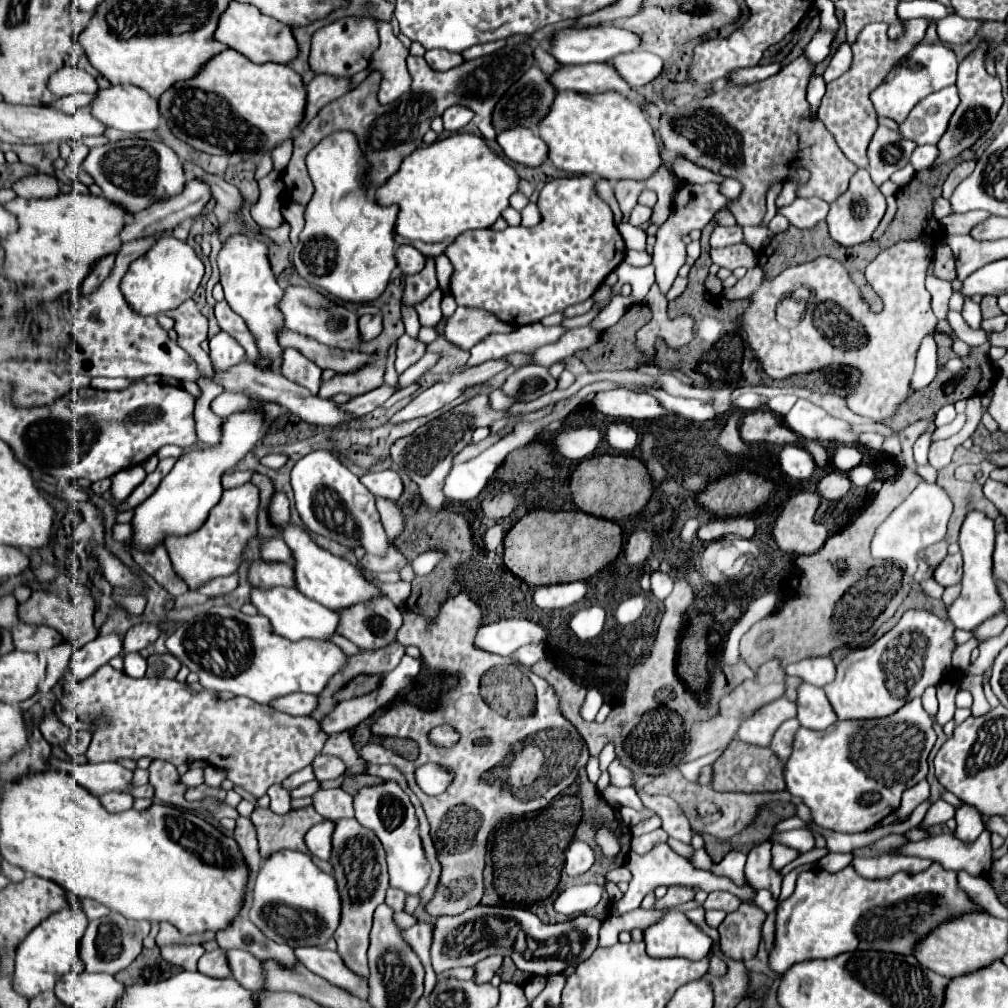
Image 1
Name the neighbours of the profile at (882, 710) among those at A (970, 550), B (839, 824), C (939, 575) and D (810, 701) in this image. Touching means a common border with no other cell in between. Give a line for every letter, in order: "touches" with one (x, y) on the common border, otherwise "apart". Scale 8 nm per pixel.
A: touches (951, 623)
B: touches (880, 717)
C: apart
D: touches (830, 703)

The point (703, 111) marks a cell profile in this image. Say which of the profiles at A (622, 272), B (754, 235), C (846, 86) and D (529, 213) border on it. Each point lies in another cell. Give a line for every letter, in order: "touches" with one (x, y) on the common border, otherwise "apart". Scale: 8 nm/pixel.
A: apart
B: touches (751, 225)
C: touches (836, 142)
D: apart

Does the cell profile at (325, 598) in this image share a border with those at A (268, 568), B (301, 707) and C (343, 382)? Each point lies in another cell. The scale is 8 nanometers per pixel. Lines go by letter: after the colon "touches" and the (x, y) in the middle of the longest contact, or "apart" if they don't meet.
A: touches (293, 575)
B: apart
C: apart

